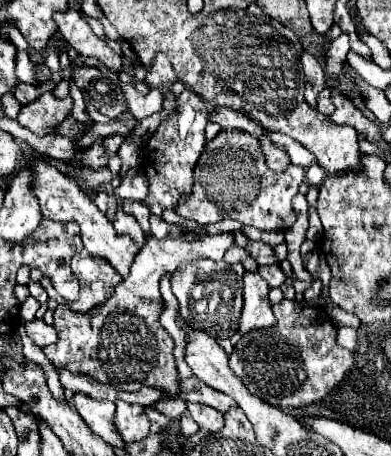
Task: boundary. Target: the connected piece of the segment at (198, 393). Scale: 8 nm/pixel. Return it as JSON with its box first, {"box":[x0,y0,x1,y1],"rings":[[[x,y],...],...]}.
{"box":[174,377,236,413],"rings":[[[188,377],[180,381],[180,389],[174,395],[182,401],[192,401],[192,403],[202,403],[208,407],[214,407],[220,413],[226,413],[230,407],[236,405],[236,401],[232,397],[226,397],[224,393],[218,393],[214,389],[210,389],[208,385],[202,385],[202,381],[198,381],[198,377]]]}

